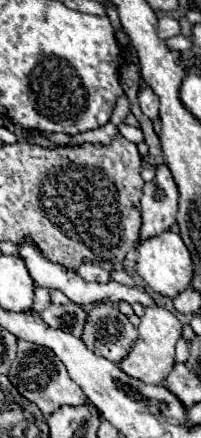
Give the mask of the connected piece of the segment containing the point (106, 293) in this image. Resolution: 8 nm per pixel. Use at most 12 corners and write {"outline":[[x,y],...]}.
{"outline":[[32,241],[18,245],[40,287],[60,289],[72,303],[156,305],[142,287],[90,283],[52,265]]}

